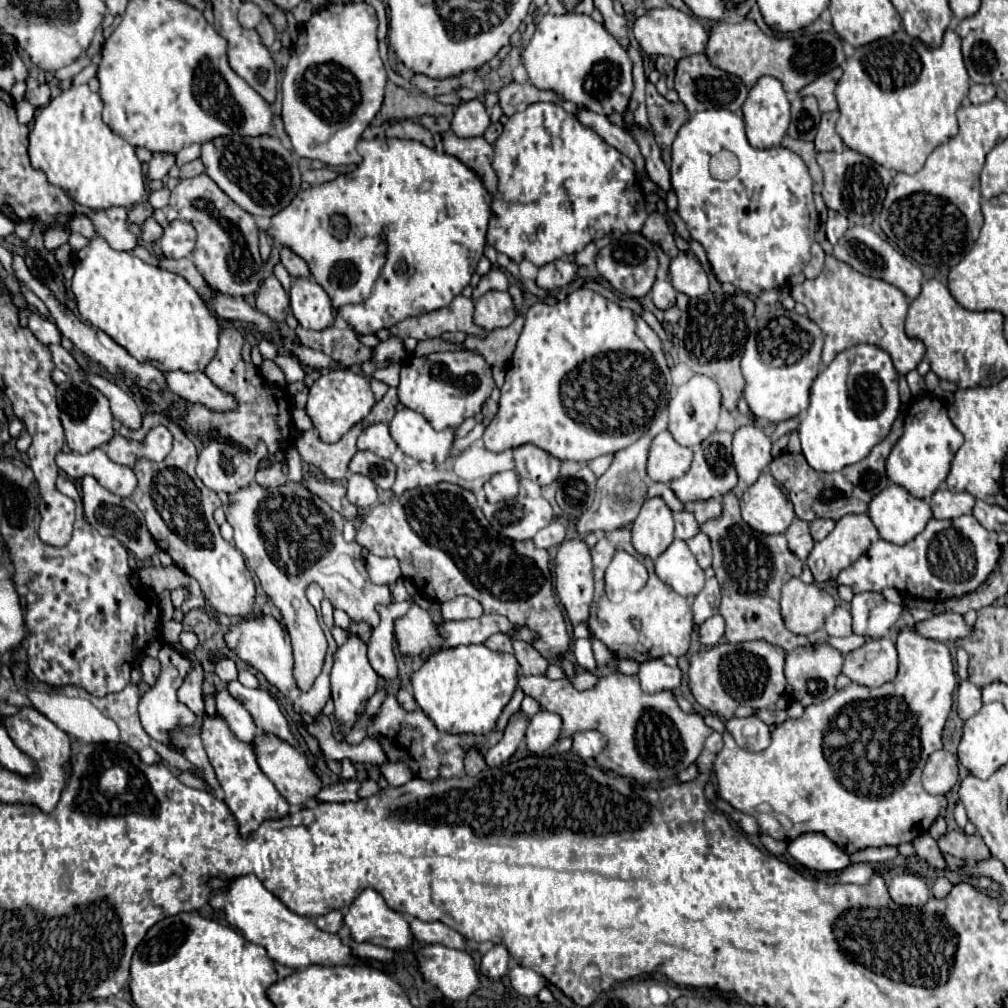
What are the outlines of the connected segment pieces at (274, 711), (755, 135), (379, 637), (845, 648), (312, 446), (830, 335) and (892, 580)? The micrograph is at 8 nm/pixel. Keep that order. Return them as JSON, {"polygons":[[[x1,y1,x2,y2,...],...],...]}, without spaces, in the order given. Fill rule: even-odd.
{"polygons":[[[240,681,228,683,228,691,234,699,238,699,244,705,244,709,252,715,252,719,260,731,272,733,288,743,294,741,286,717,278,709,278,703,268,695,268,691,248,689]],[[760,77,758,83,750,89,742,111,744,111,744,123,746,123,746,137,752,147,768,149,768,147,780,145,790,125,790,103,788,103,786,91,782,89,782,83,776,77]],[[392,603,386,607,378,606,380,624,368,641,368,661,372,669,384,677,386,681,394,681,398,677,398,665,394,657,394,621,400,619,412,603]],[[850,635,850,637,830,637,826,643,836,647,838,651,842,653,850,653,852,649,858,649,860,645,864,645,864,637,856,637,856,635]],[[368,419,356,423,340,441,336,443,322,443,314,431,304,431,296,441,294,449,302,455,304,461,314,463,326,479,338,481,346,477,348,463,356,453,356,437,368,427]],[[830,255,826,257,826,265,820,277,816,277,814,281,806,279,802,285,792,287,790,295,796,303,806,305,808,317,820,327,824,335,824,367,840,351,860,343,870,343,884,349,892,357,898,375,906,375,918,367,926,353,924,343,918,339,910,339,904,331,904,319,908,311,906,295,894,285,888,285,886,281,856,273,850,265,844,265]],[[962,515,950,521,930,519,926,529,916,535,906,545,894,545,884,539,872,543,872,547,848,569,838,575,838,583,848,585,854,593,874,591,882,593,886,587,894,587,904,597,928,599,928,601,946,601,962,597,978,589,986,577,994,571,1000,559,1000,545,996,543,996,533,984,529,974,515],[930,543,934,545,932,559,928,559]]]}

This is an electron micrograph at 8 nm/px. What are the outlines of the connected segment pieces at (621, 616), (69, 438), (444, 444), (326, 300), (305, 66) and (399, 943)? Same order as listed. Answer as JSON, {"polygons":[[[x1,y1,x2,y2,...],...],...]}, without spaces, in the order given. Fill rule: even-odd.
{"polygons":[[[616,529,612,533,606,533,596,547,592,547,592,559,594,559,594,601,590,607,590,619,588,619,588,627,590,633,600,639,618,659,634,659,638,663,656,659,656,657,664,657,664,655,674,655,680,657,688,651,690,647,690,635,692,635,692,611,688,605,688,599,678,595,670,585,666,585,664,581,660,581,654,573,654,563,648,557,642,557,630,541,630,531,628,529],[618,549,628,551,630,555,638,557,648,573,650,579,646,583,646,587,640,593,634,593,632,597,626,597,622,603,612,603,606,593,604,593,604,571,610,565,614,553],[632,619,640,621,640,629,634,629]],[[66,381,56,387,56,401,60,407,60,421,64,427,66,445,74,453,88,453,112,439,114,429,112,429,110,403,98,389,94,389,84,381]],[[402,409,390,421,390,433,408,457,426,463,444,463,450,457,456,429,444,429,438,433,420,413]],[[312,277,292,281,290,307,304,329,322,331,334,321,332,301]],[[328,3,300,27,298,41,292,47,282,79,282,121,300,157,318,159,326,165,356,165,362,161,362,157,356,153,356,143,362,131,380,111,386,85,386,71,378,55,376,27,376,11,368,3]],[[364,889,350,905,348,913,344,915,344,927,350,929,350,937,356,941,356,943,374,943,374,945,380,945,380,947,386,947,386,949,408,949,412,939,410,939,410,925,408,921,392,911,384,899,380,897,380,893,376,893,374,889]]]}

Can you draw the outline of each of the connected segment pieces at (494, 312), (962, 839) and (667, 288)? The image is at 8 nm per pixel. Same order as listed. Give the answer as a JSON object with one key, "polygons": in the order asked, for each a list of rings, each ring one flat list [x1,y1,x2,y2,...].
{"polygons":[[[488,291,474,301,474,323,486,331,508,327,514,319,516,311,512,305,512,297,502,295,502,291]],[[950,831,944,837,940,837,938,847,942,853,954,855,964,861,984,861,990,859,990,849,984,845,980,835,966,837,962,831]],[[656,281,652,291,650,291,650,295,652,295,654,305,658,309,662,309,662,311,672,307,672,305,676,305,676,289,668,281]]]}

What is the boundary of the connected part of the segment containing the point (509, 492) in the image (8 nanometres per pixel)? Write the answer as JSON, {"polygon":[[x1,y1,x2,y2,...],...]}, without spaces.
{"polygon":[[502,471,490,477,490,481,484,483,484,493,488,503,508,501,518,495,518,475,514,471]]}

